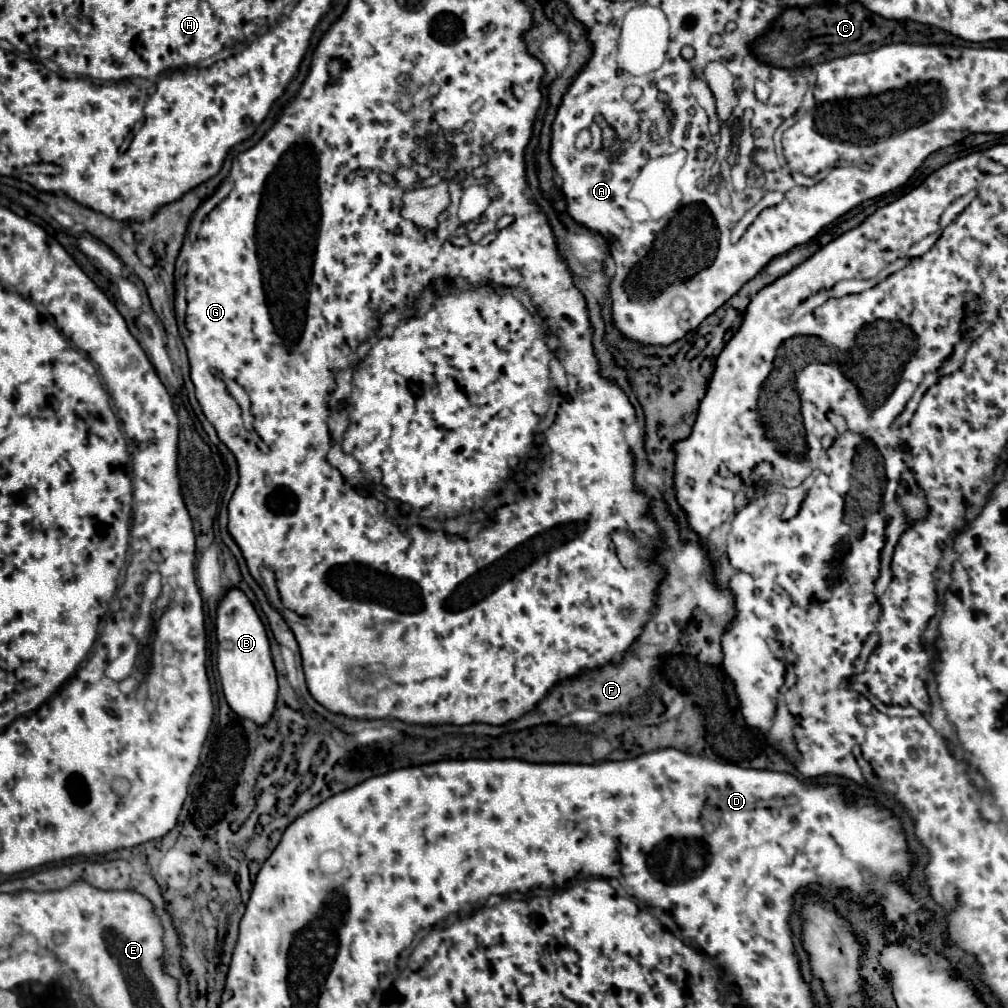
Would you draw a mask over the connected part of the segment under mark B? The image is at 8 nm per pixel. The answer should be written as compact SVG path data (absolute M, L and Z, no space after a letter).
M233 588L221 600L217 608L217 670L221 676L223 694L229 708L239 716L253 720L257 726L265 726L275 710L277 700L277 676L271 660L269 640L263 622L259 620L249 598Z

